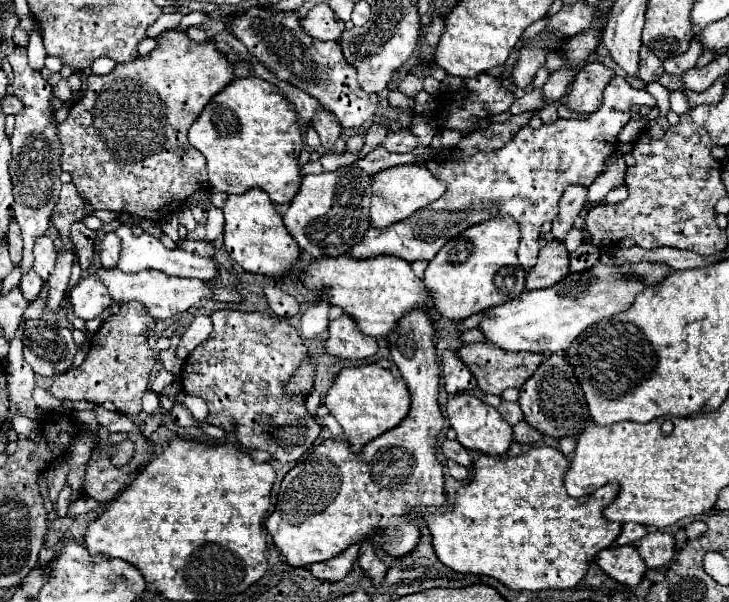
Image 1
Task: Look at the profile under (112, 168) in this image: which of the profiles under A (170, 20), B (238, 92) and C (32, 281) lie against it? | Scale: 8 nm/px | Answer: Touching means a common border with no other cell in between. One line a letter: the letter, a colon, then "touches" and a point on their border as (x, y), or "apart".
A: touches (164, 31)
B: touches (191, 125)
C: apart

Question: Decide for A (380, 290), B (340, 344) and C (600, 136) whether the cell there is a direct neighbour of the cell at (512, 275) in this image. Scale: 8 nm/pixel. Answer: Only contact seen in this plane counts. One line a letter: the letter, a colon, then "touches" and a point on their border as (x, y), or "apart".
A: touches (430, 296)
B: apart
C: touches (482, 223)

